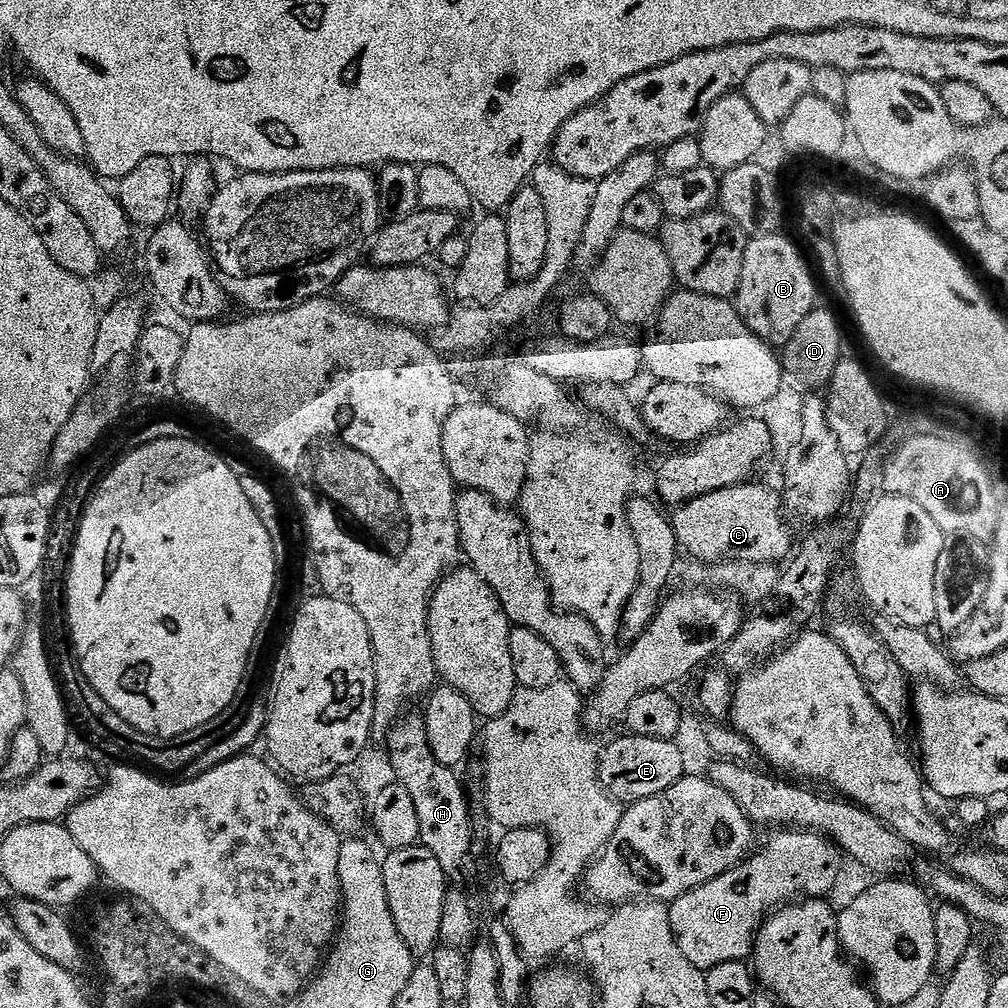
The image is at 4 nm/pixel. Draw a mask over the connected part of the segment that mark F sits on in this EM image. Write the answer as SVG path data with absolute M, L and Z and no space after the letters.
M780 830L768 840L768 845L759 852L753 851L747 860L726 874L682 894L671 901L672 929L678 946L696 968L707 970L722 966L722 962L744 962L751 957L756 946L756 933L773 910L787 905L800 897L824 898L840 876L842 853L827 836L814 831Z

